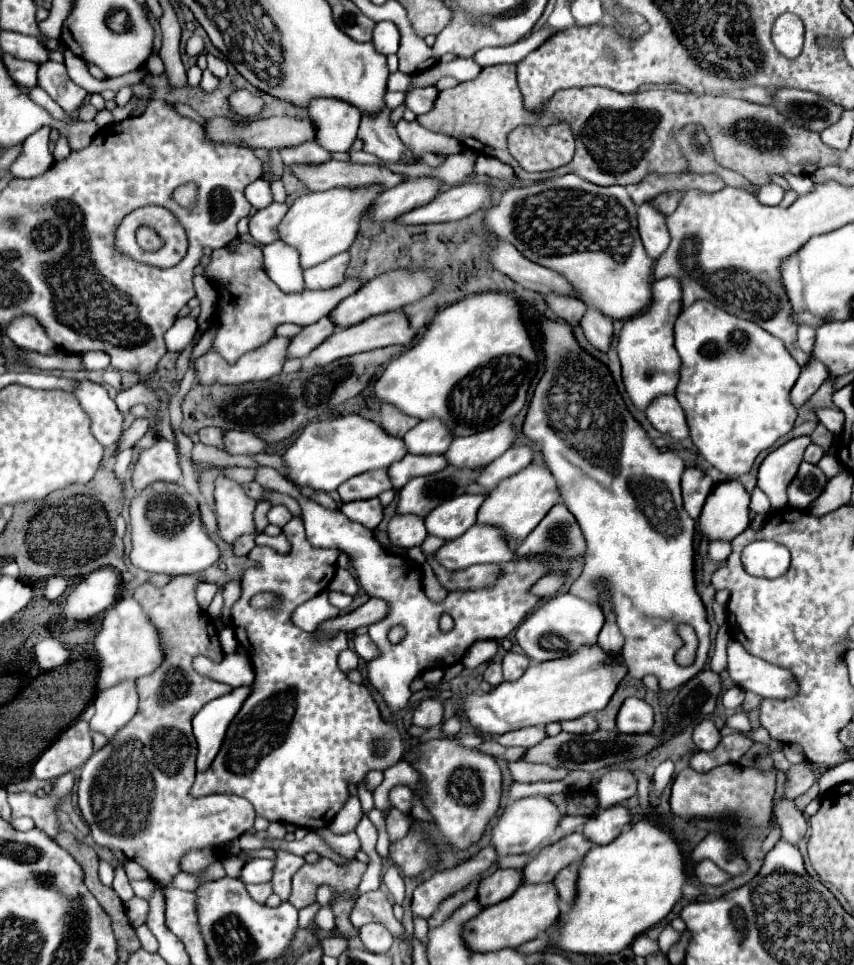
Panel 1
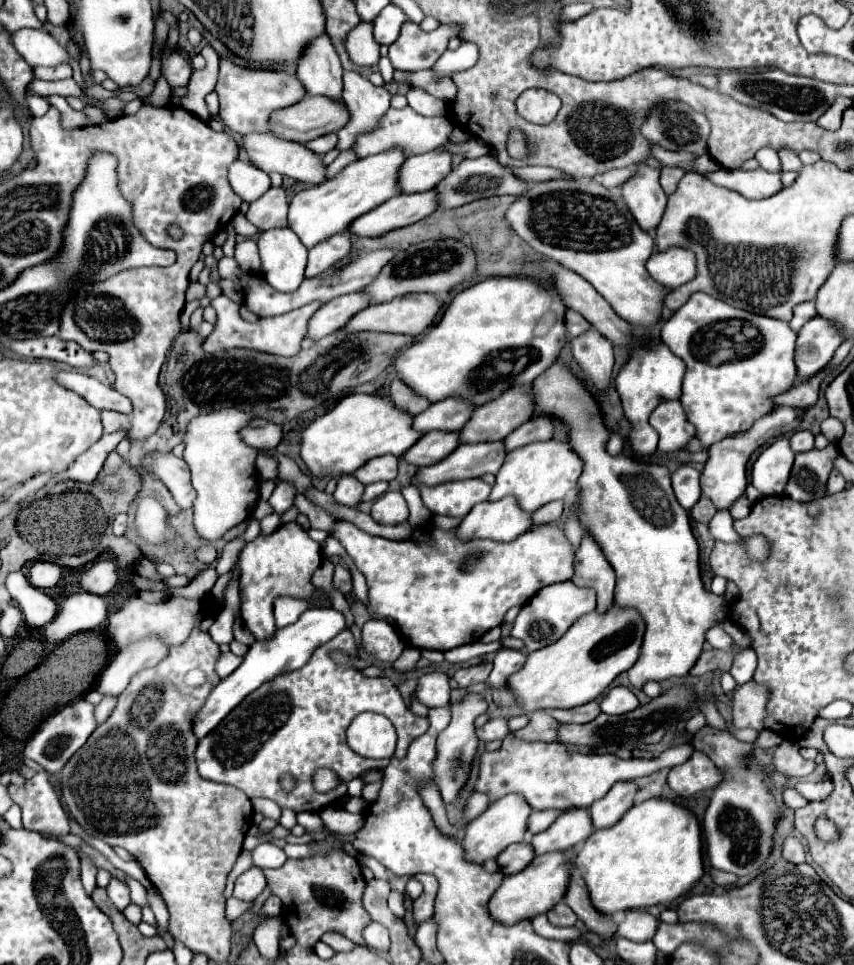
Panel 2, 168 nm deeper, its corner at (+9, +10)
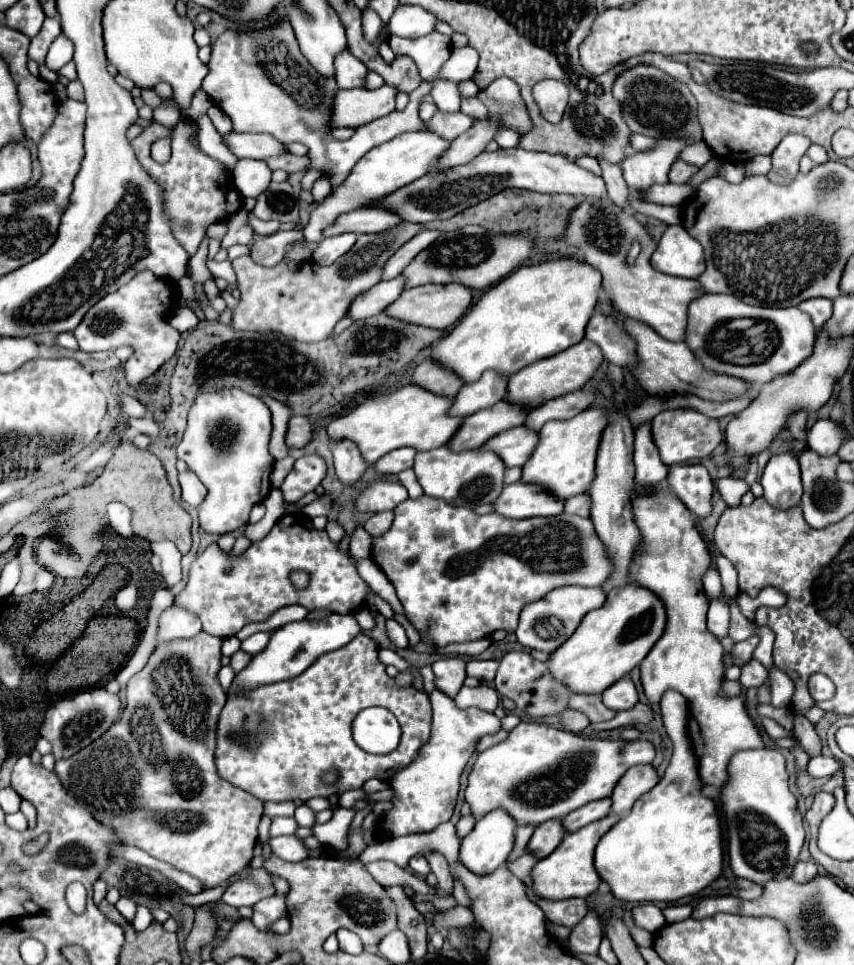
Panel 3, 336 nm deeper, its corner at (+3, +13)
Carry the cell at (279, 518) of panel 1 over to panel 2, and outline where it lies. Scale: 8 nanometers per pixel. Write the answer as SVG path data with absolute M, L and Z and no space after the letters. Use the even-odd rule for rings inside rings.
M279 482L279 486L273 490L271 498L269 498L269 504L273 506L273 510L277 514L283 514L287 512L291 506L293 506L293 498L295 498L295 488L293 484L289 482Z

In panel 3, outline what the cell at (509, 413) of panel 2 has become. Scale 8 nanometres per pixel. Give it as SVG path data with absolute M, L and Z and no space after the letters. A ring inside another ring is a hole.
M583 339L581 343L561 351L561 353L549 357L549 359L539 359L537 363L531 363L529 367L525 367L525 369L517 371L515 375L511 375L505 399L521 399L521 403L541 405L543 401L549 401L549 399L561 397L569 391L581 389L587 381L591 381L591 377L601 367L601 363L603 363L601 349L593 341Z

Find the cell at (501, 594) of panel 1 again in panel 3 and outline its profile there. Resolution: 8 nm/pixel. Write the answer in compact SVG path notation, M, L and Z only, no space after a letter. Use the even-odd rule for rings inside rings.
M427 495L407 499L395 507L391 529L381 537L373 537L371 559L395 587L407 619L419 633L427 633L437 647L483 639L495 631L513 633L525 603L541 599L549 591L567 585L603 587L609 575L613 575L613 561L597 537L591 519L569 513L531 519L507 519L499 513L477 515L467 507L455 507L443 499ZM567 547L579 547L579 565L575 565L571 557L567 559L567 551L569 555L573 553L573 549Z

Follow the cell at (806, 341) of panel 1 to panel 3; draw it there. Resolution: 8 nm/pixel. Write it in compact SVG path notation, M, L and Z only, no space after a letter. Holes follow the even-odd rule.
M817 297L817 299L807 299L807 301L801 303L799 307L801 307L801 311L805 311L805 313L811 315L813 325L815 325L817 329L819 329L821 325L825 325L825 323L829 321L829 317L833 315L833 301L821 299L821 297Z

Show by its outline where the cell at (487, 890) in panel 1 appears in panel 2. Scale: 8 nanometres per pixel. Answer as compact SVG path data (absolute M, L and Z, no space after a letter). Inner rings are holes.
M511 844L511 848L507 848L505 852L501 852L497 856L497 864L499 864L499 872L503 876L511 876L515 872L521 872L535 854L531 854L531 844Z

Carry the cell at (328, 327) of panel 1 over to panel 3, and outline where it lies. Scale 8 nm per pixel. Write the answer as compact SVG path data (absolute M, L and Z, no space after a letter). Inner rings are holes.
M399 275L395 279L389 279L389 281L381 281L381 283L377 283L377 287L371 287L369 291L365 291L365 295L359 295L353 301L353 307L349 309L349 317L353 317L353 319L367 319L367 317L379 315L405 289L407 289L407 279L403 275Z

